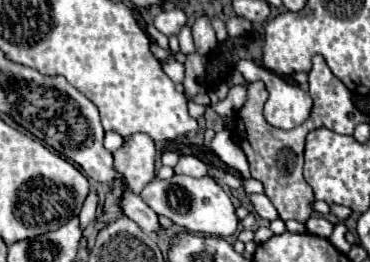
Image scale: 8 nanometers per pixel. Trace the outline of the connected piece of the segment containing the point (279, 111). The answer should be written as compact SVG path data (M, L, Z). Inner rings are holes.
M239 60L237 70L247 76L247 80L261 80L269 92L269 98L265 102L265 120L271 126L291 130L299 124L303 124L309 118L313 100L311 96L301 90L297 84L285 82L277 74L265 70L263 66L257 66L251 60Z

